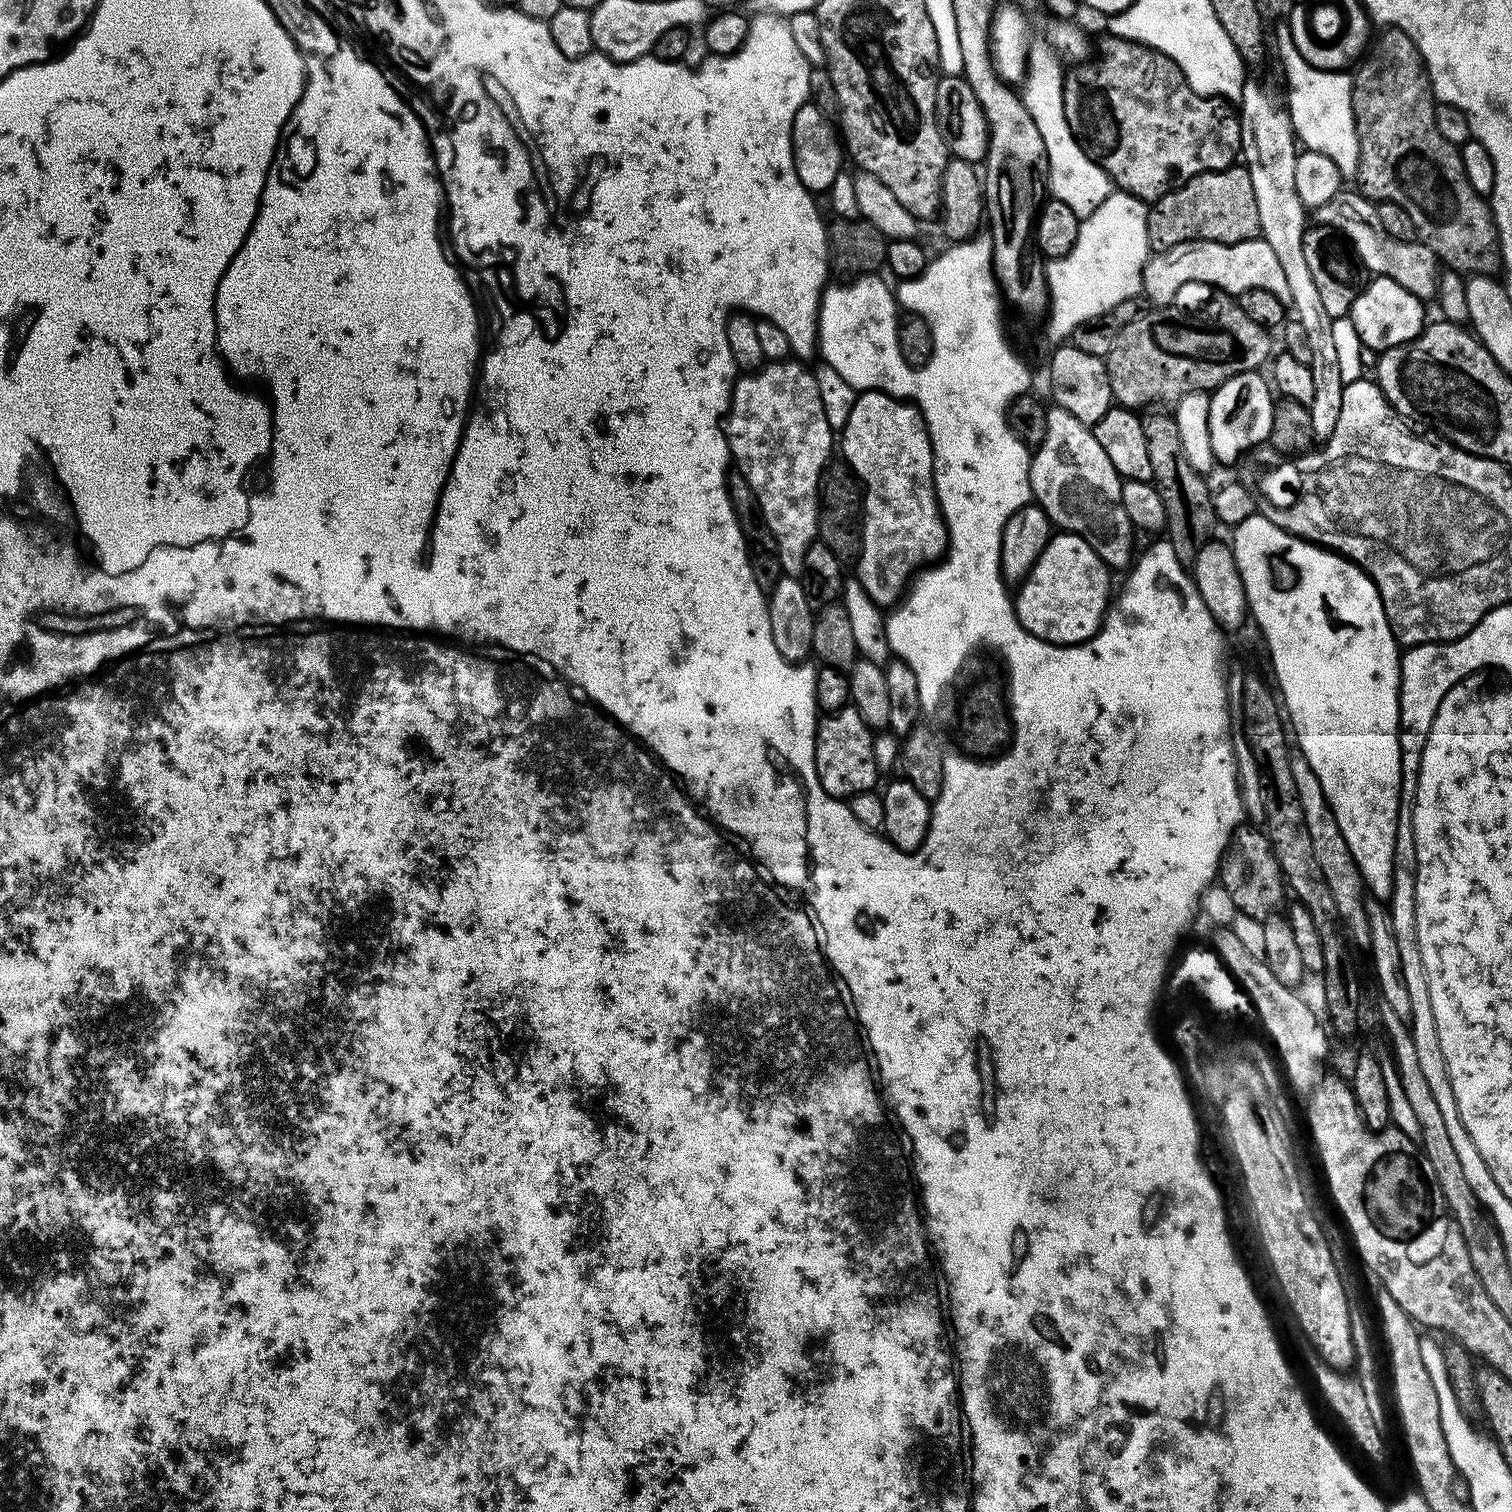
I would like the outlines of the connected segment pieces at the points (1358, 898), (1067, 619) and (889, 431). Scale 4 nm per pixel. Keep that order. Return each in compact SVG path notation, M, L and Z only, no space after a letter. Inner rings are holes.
M1298 750L1290 755L1290 774L1294 774L1294 786L1298 786L1298 802L1302 806L1306 830L1310 830L1310 846L1314 846L1314 858L1322 870L1326 886L1330 886L1334 906L1338 906L1340 923L1351 943L1366 950L1370 946L1370 918L1366 914L1369 897L1366 895L1362 874L1350 854L1350 846L1346 846L1346 838L1342 838L1342 830L1338 830L1338 818L1326 794L1322 794L1322 782L1318 782L1318 774L1310 770L1310 762L1306 762Z
M1063 530L1055 534L1056 537L1053 535L1045 543L1042 554L1019 585L1020 593L1015 593L1016 620L1027 632L1048 644L1061 646L1083 644L1100 631L1104 623L1104 614L1110 607L1110 595L1108 596L1108 591L1112 588L1112 580L1108 577L1110 569L1102 557L1090 546L1088 540L1083 540L1073 532Z
M861 391L856 397L844 420L843 456L862 485L864 501L864 546L855 565L855 575L875 604L892 606L903 597L917 569L939 561L948 551L948 529L944 527L944 518L936 503L936 487L932 481L932 443L919 409L914 403L884 392Z

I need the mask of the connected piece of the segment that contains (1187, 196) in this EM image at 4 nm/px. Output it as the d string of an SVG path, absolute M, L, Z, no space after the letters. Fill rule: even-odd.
M1243 166L1225 168L1223 172L1199 172L1185 184L1173 187L1148 209L1148 247L1157 253L1188 240L1234 244L1259 236L1254 182L1250 182L1250 174Z

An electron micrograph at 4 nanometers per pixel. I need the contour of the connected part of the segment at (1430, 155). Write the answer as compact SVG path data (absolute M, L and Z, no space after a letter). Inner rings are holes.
M1390 28L1381 33L1376 49L1375 44L1371 49L1372 57L1354 72L1352 85L1352 109L1360 147L1359 187L1363 195L1373 202L1384 201L1402 206L1417 228L1419 243L1430 246L1445 269L1495 277L1501 271L1502 261L1491 203L1471 184L1461 149L1451 144L1436 125L1437 101L1432 95L1424 60L1415 42L1400 28Z

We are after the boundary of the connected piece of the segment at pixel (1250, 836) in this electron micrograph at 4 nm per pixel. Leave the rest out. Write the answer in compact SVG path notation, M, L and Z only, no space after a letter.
M1241 826L1232 835L1232 841L1224 851L1220 862L1218 882L1234 898L1234 906L1243 915L1265 921L1281 911L1280 903L1286 896L1286 881L1281 872L1272 844L1259 827Z

